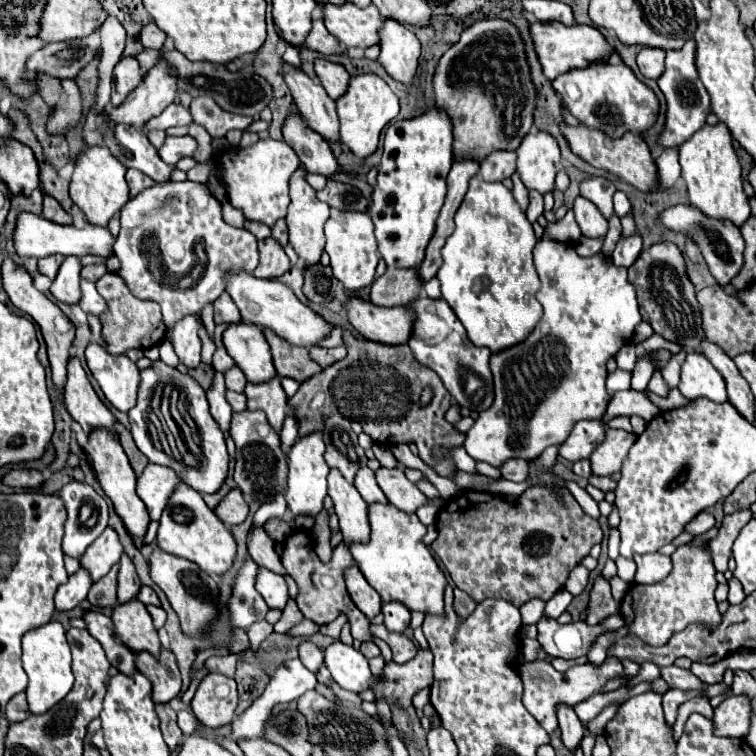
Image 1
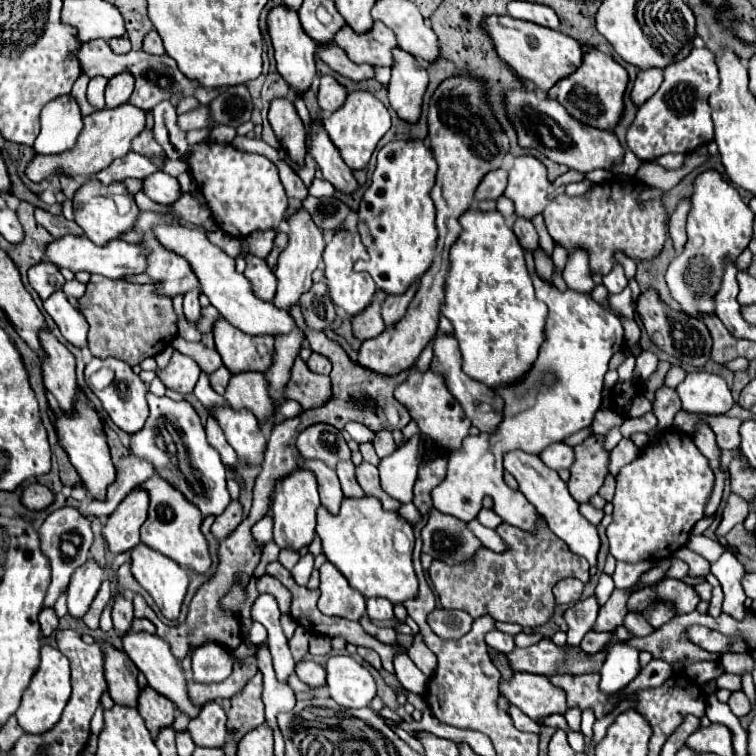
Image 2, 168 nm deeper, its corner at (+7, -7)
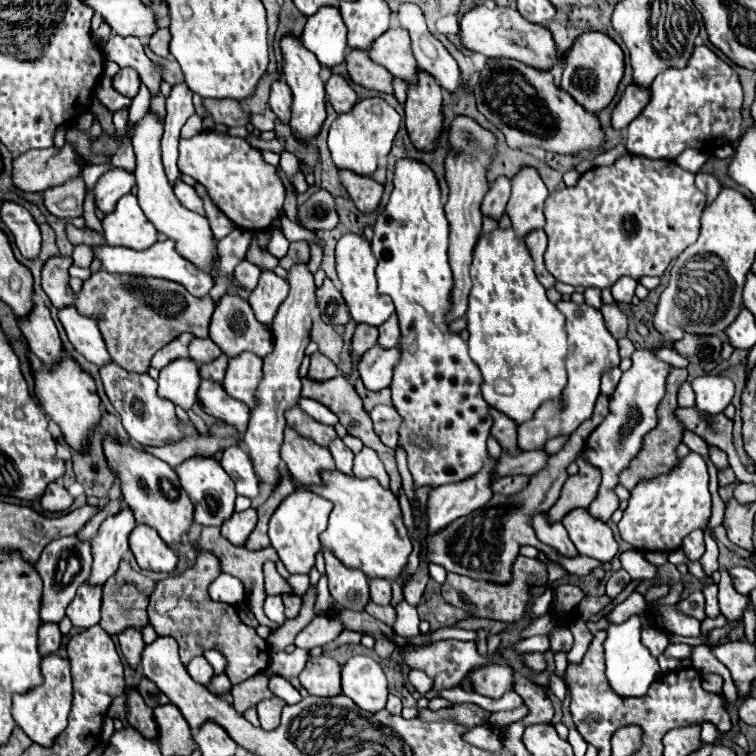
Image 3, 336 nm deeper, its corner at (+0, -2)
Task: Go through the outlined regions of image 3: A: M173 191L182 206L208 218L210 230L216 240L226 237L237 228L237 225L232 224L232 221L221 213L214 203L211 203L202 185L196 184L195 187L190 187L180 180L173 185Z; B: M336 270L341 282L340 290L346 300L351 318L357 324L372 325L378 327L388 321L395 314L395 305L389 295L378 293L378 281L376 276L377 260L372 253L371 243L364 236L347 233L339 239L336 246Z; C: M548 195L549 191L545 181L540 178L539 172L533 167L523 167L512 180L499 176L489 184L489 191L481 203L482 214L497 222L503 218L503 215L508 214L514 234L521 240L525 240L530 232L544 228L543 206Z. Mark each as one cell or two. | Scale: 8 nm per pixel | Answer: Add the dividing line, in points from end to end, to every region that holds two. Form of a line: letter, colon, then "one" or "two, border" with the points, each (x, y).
A: two, border (195, 187), (194, 189), (203, 202), (205, 215)
B: one
C: two, border (511, 180), (510, 194), (505, 207), (506, 213)

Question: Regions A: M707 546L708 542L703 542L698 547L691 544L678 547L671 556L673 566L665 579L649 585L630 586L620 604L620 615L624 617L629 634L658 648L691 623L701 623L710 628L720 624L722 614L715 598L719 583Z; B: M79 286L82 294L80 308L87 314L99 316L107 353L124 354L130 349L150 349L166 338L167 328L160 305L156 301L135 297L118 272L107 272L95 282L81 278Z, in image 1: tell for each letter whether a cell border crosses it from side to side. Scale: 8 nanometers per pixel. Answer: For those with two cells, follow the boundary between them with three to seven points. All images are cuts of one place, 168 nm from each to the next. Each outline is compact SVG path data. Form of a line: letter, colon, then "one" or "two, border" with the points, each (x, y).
A: one
B: two, border (95, 282), (94, 286), (106, 304), (103, 313), (98, 315)

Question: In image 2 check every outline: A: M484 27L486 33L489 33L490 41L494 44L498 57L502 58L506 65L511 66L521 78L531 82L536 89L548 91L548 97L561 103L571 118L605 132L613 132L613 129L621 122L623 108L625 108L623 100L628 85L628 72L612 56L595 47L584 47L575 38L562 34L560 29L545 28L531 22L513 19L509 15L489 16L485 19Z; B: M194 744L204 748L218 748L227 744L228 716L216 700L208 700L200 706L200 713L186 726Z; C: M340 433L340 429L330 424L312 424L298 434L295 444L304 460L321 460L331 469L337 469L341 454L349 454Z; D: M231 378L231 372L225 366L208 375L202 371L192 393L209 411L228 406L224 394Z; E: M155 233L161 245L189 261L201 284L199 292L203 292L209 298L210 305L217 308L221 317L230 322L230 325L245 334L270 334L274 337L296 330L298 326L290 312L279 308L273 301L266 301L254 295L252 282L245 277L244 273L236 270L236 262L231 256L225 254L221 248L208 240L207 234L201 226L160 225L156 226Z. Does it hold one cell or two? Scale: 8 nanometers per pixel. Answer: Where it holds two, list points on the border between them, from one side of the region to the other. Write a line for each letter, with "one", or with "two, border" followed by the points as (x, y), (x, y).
A: two, border (584, 47), (580, 64), (571, 73), (561, 77), (547, 90)
B: one
C: one
D: two, border (208, 375), (209, 384), (215, 391), (223, 395)
E: one

